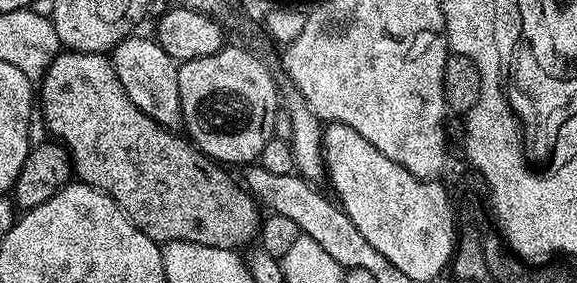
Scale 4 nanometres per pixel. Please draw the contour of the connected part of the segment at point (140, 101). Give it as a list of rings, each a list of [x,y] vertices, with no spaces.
[[[126,36],[113,47],[111,61],[121,81],[121,87],[131,96],[131,102],[151,116],[160,126],[177,128],[182,125],[181,96],[179,94],[178,63],[152,37]]]

